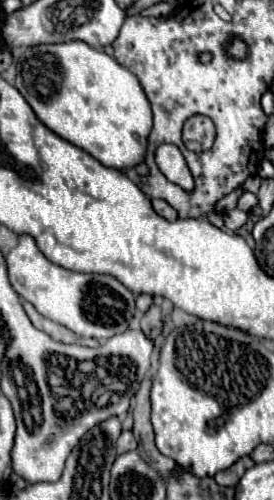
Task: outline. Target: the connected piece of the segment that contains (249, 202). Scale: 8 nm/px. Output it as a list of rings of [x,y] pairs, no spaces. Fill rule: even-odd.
[[[244,192],[237,203],[237,208],[249,212],[255,205],[258,204],[257,196],[251,192]]]

